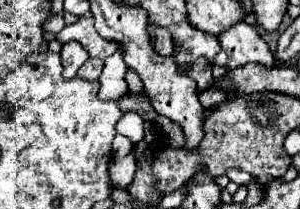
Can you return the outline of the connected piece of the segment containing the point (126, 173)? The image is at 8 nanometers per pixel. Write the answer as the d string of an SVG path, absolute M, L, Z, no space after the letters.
M132 153L123 158L116 158L109 164L109 177L113 187L125 189L132 183L136 161Z

